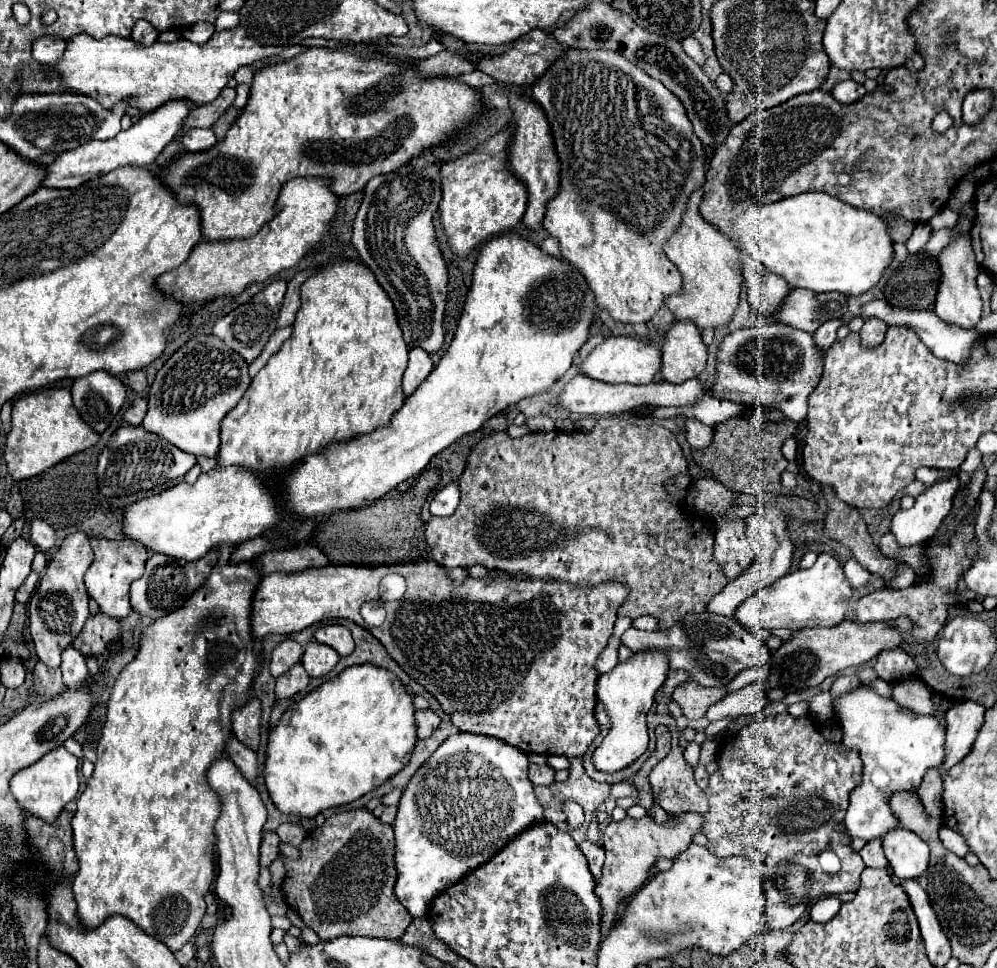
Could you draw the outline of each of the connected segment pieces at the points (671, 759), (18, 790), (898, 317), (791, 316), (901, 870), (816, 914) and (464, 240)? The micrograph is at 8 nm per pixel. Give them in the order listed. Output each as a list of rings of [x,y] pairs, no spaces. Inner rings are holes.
[[[648,713],[648,729],[650,729],[650,737],[654,735],[654,725],[666,725],[666,727],[670,729],[670,733],[672,733],[672,751],[670,751],[670,755],[668,755],[662,763],[658,763],[658,765],[650,771],[650,777],[648,777],[648,779],[650,779],[650,785],[652,785],[652,789],[654,789],[653,800],[659,802],[659,804],[662,805],[662,809],[668,811],[668,813],[696,811],[703,815],[706,814],[708,811],[708,800],[696,784],[694,779],[694,768],[690,767],[690,765],[686,763],[686,759],[684,759],[684,749],[678,744],[679,732],[676,723],[674,723],[674,719],[672,719],[670,715]],[[658,791],[668,791],[668,795],[662,795],[662,801],[659,801]],[[676,793],[680,793],[680,795],[684,797],[684,801],[688,801],[688,803],[670,803],[670,801],[674,799]]]
[[[64,747],[52,749],[40,761],[30,765],[30,769],[18,771],[10,781],[10,789],[12,789],[12,795],[16,797],[18,805],[22,805],[22,809],[28,815],[34,815],[46,823],[58,821],[64,807],[78,795],[78,787],[80,787],[78,759],[72,753],[68,753]]]
[[[876,299],[872,303],[866,303],[862,307],[862,317],[880,317],[882,321],[886,321],[886,325],[910,325],[918,337],[922,339],[922,343],[938,357],[944,361],[952,361],[956,365],[966,365],[972,357],[972,345],[980,339],[980,333],[976,329],[960,329],[956,325],[948,325],[944,321],[940,321],[936,317],[934,311],[914,311],[914,309],[894,309],[892,305],[888,305],[884,299]]]
[[[792,289],[774,321],[806,333],[816,333],[824,321],[836,319],[844,311],[846,295],[842,293],[812,293],[808,289]]]
[[[896,827],[882,837],[886,859],[900,879],[916,879],[928,867],[928,845],[912,831]]]
[[[828,897],[828,899],[820,899],[812,905],[810,909],[810,919],[816,921],[816,923],[824,923],[824,921],[830,921],[836,911],[840,909],[840,899],[838,897]]]
[[[500,131],[482,145],[478,145],[474,151],[446,163],[440,169],[442,201],[438,213],[450,251],[456,257],[468,257],[488,239],[514,229],[524,217],[526,189],[504,165],[506,145],[508,133]]]

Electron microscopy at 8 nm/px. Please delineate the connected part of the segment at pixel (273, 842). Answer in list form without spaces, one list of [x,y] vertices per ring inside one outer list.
[[[266,831],[260,845],[260,865],[270,867],[270,863],[280,855],[280,837],[274,831]]]

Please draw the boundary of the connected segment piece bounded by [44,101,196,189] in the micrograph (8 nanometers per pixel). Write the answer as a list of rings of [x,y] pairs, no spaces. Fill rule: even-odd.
[[[168,101],[168,105],[154,109],[152,113],[144,115],[134,123],[128,131],[120,131],[116,137],[106,141],[90,141],[86,145],[80,145],[72,151],[64,151],[54,163],[48,165],[48,175],[44,179],[44,187],[56,187],[56,189],[70,189],[78,187],[90,179],[108,175],[110,171],[118,167],[148,167],[156,161],[156,157],[164,151],[164,147],[176,137],[176,133],[182,129],[184,119],[190,115],[190,111],[196,105],[190,101]]]

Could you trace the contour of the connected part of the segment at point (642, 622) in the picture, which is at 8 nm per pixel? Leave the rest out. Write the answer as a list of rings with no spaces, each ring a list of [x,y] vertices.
[[[638,617],[638,619],[634,619],[634,623],[632,623],[634,627],[638,627],[638,629],[646,629],[646,631],[654,631],[654,629],[658,629],[660,627],[660,623],[658,623],[658,619],[656,617]]]

